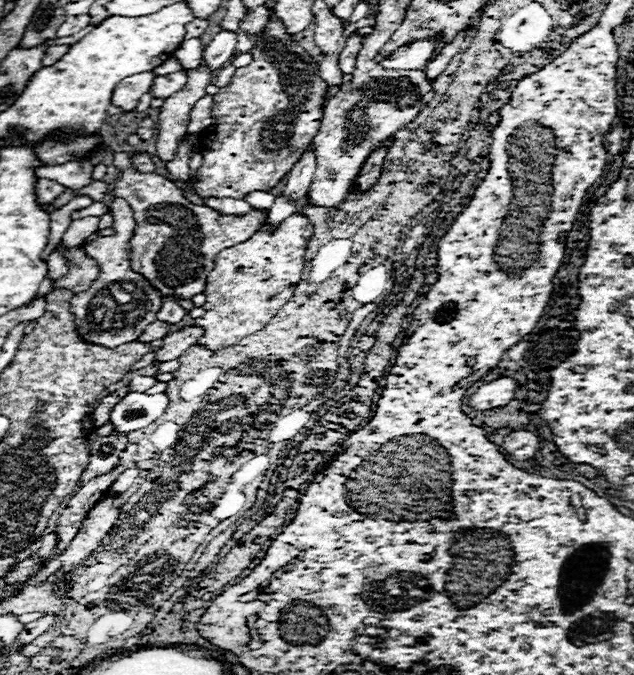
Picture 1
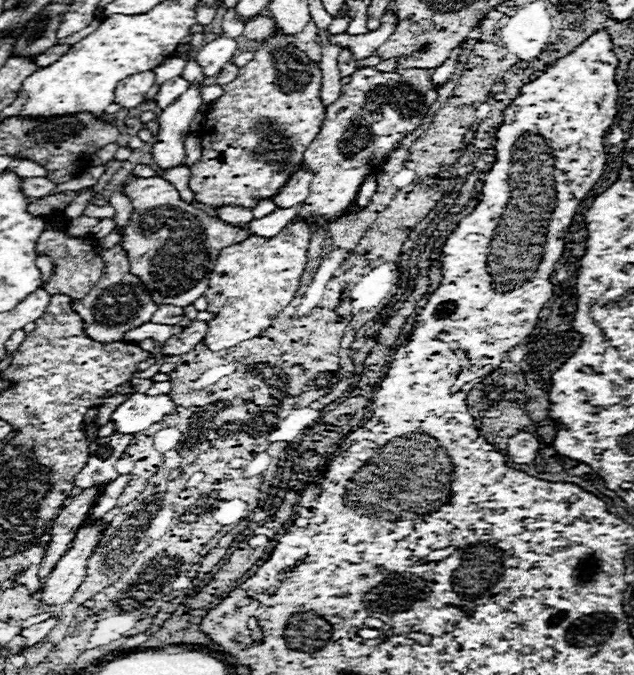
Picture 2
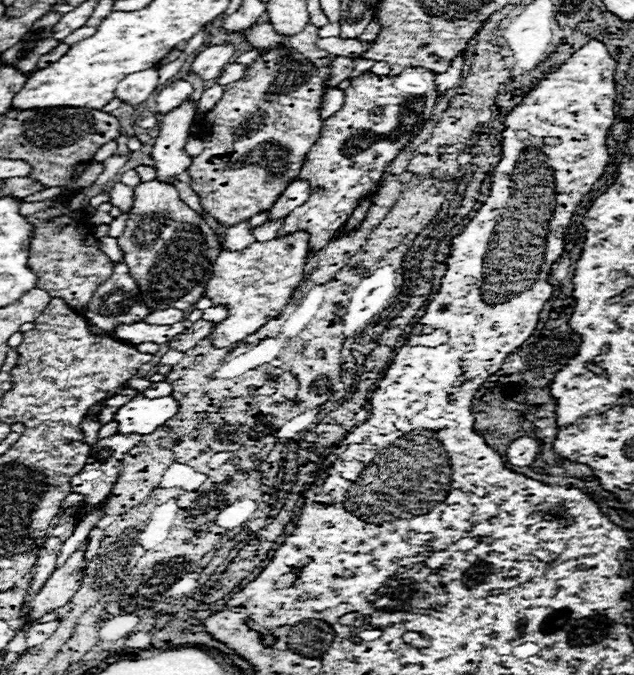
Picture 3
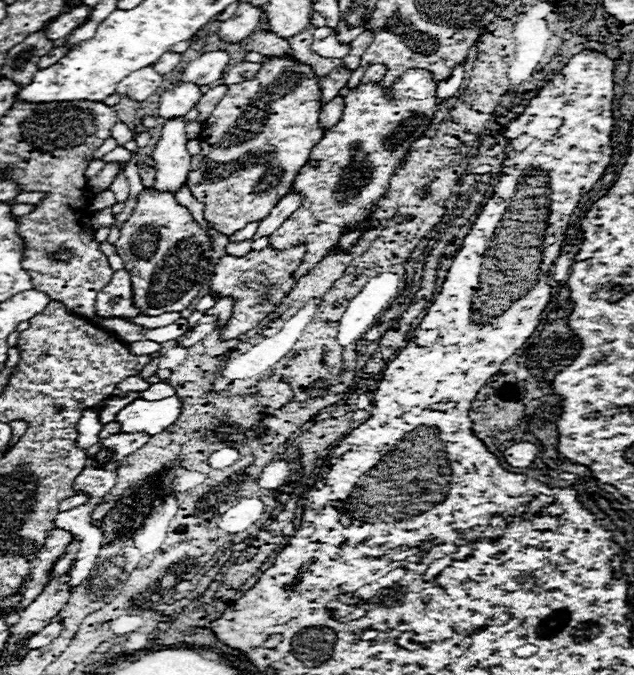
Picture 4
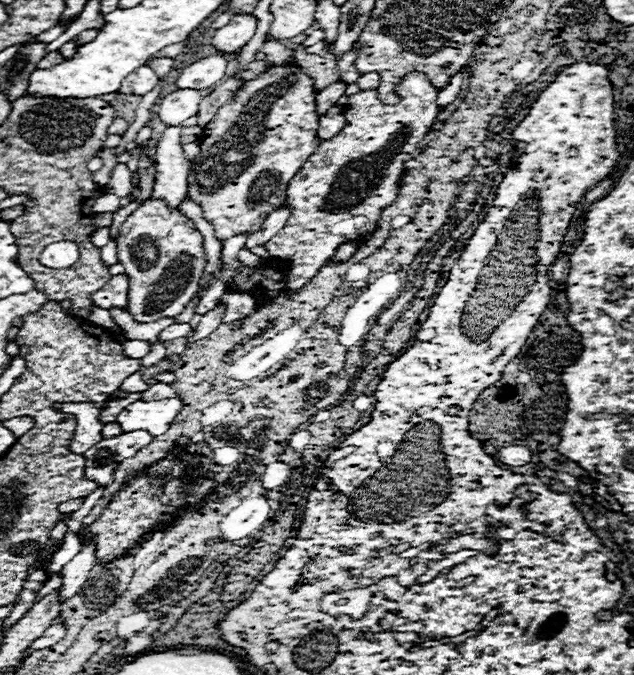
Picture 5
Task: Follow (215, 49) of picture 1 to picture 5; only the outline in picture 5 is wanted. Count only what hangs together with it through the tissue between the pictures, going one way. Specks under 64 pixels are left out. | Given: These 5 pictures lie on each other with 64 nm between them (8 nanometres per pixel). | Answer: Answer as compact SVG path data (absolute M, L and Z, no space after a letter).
M212 54L208 58L202 58L202 60L186 66L180 72L176 86L204 90L204 88L210 88L216 82L220 82L224 78L224 70L226 70L226 58L220 54Z

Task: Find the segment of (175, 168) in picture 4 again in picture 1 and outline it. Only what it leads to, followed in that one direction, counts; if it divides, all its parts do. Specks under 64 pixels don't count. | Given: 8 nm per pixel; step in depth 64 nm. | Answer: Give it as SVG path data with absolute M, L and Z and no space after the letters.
M204 64L196 70L186 72L186 76L188 76L186 86L180 92L172 94L160 108L156 156L162 162L170 162L176 156L180 140L186 134L190 122L190 112L194 104L206 94L204 90L212 80L212 72Z

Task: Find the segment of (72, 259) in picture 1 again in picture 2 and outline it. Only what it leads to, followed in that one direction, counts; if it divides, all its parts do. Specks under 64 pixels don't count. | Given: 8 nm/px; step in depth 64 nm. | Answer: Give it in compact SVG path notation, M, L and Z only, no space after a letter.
M54 212L52 216L44 216L44 218L48 218L48 230L44 230L44 234L40 234L40 246L36 248L36 254L38 256L46 254L54 266L54 274L42 288L46 288L48 294L68 294L72 300L80 300L104 276L106 266L104 266L104 260L100 258L100 254L96 254L96 240L92 240L90 236L72 238L72 236L68 236L66 226L52 228L52 220L58 216L60 216L60 212Z

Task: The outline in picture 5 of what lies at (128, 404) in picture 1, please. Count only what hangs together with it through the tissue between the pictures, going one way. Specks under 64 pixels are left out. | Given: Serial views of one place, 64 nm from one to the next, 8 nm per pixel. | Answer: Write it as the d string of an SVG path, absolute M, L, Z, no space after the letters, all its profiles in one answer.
M166 398L154 402L138 400L120 412L116 422L122 426L122 432L146 430L150 436L160 436L170 428L180 408L182 408L180 398Z

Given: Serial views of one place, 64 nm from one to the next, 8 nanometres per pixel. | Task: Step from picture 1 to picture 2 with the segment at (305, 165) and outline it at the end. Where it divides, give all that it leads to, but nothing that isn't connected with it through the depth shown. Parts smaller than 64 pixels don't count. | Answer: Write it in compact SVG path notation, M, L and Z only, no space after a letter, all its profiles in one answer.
M304 168L294 172L292 178L288 178L286 186L280 190L280 194L274 198L276 208L292 208L296 204L302 204L308 198L310 182L312 182L312 174L304 172Z

